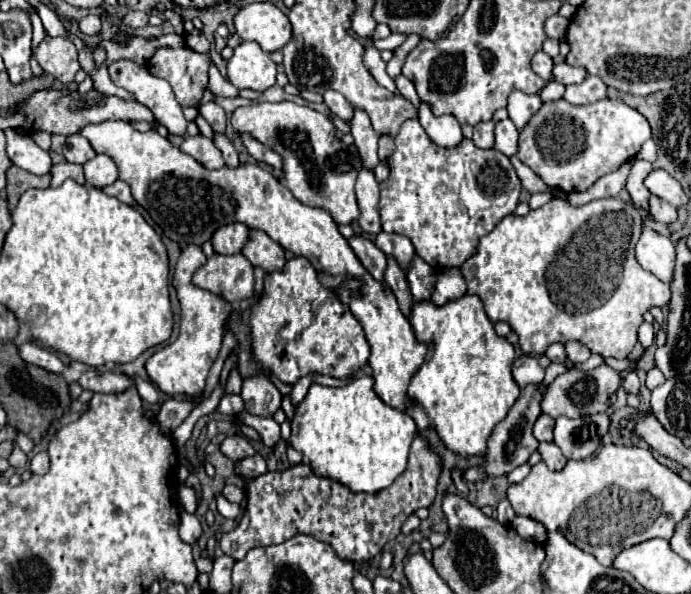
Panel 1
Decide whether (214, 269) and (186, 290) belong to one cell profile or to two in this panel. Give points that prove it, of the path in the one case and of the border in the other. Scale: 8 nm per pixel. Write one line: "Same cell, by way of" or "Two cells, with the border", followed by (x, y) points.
Two cells, with the border (208, 259), (207, 263), (203, 264), (195, 272), (192, 281), (197, 286), (214, 292), (217, 296), (221, 296), (221, 298), (234, 305)

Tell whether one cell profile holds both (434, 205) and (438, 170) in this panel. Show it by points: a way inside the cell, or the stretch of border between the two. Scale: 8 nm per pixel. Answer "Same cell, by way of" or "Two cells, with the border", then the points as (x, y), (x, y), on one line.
Same cell, by way of (429, 188)

